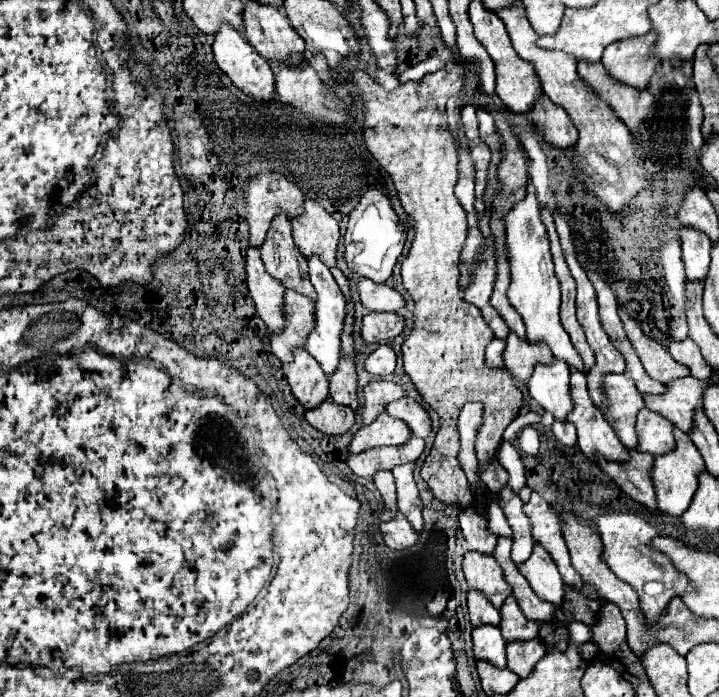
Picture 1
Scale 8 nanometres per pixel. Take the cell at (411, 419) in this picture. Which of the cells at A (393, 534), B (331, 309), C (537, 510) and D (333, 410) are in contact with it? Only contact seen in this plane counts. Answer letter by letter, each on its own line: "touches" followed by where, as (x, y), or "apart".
A: apart
B: apart
C: apart
D: apart

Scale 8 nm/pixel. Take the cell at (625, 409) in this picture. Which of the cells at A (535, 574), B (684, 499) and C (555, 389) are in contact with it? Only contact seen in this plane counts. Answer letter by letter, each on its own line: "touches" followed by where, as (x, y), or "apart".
A: apart
B: apart
C: apart

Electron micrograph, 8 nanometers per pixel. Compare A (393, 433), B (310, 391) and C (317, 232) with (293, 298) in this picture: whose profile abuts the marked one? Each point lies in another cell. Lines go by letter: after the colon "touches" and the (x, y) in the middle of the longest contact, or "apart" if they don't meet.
A: apart
B: touches (292, 354)
C: apart

